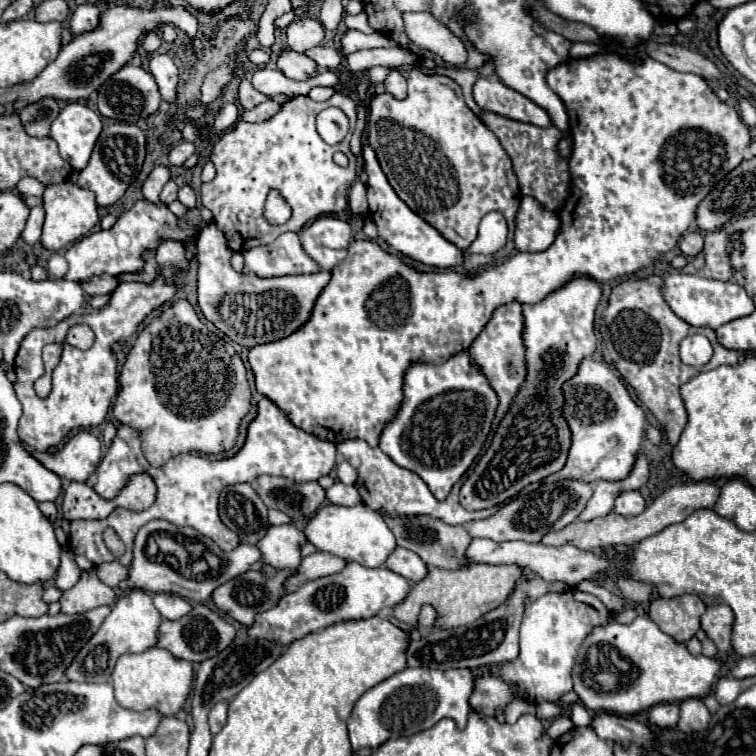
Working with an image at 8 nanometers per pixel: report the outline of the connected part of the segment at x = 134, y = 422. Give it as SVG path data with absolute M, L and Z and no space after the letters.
M179 299L151 323L147 325L135 345L125 357L119 373L119 395L113 405L113 419L119 425L129 425L141 437L141 449L145 459L153 467L165 465L177 453L205 453L215 455L229 451L237 439L237 429L245 413L249 411L249 383L245 375L243 361L237 357L229 341L217 341L211 331L199 321L195 309L187 299Z

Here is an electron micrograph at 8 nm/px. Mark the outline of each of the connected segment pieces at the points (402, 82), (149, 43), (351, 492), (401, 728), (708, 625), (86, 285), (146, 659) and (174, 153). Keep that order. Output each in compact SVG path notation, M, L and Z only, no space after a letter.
M391 69L389 71L389 75L387 75L387 79L385 79L385 89L391 93L391 95L395 95L397 99L403 99L405 95L407 95L407 79L403 77L403 73L401 73L401 69Z
M150 31L143 36L141 45L147 53L151 54L160 47L161 42L161 38L154 31Z
M335 481L325 493L333 505L341 505L341 507L353 507L361 501L357 489L353 485L345 485L341 481Z
M407 667L393 677L371 687L355 703L351 717L347 721L349 739L353 749L375 749L387 739L397 739L403 735L413 735L425 731L449 717L457 723L459 729L467 725L467 717L473 711L469 697L473 695L473 673L471 669L449 669L449 671L431 671Z
M727 605L707 607L701 617L701 629L715 643L721 653L731 651L731 627L733 627L733 611Z
M97 275L97 277L89 277L89 281L81 281L79 283L81 289L85 289L87 295L109 295L115 287L117 287L117 279L113 275Z
M153 647L139 655L123 655L119 657L113 673L111 683L115 689L115 699L121 707L133 711L157 709L163 717L173 717L185 705L191 687L193 687L193 665L189 661L181 661L173 657L169 651Z
M179 141L171 151L169 151L169 163L179 167L185 159L189 159L195 151L195 145L189 143L189 141Z

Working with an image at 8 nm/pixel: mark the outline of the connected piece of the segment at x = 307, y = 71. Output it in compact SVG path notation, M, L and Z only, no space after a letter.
M281 49L277 57L277 67L285 77L293 81L305 81L307 77L315 75L315 63L305 55L293 49Z

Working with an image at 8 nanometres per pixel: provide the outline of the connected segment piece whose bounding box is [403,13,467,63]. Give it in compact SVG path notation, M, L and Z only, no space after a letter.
M405 13L405 31L409 39L417 39L417 45L439 55L447 63L465 63L467 49L463 41L453 35L431 13Z

